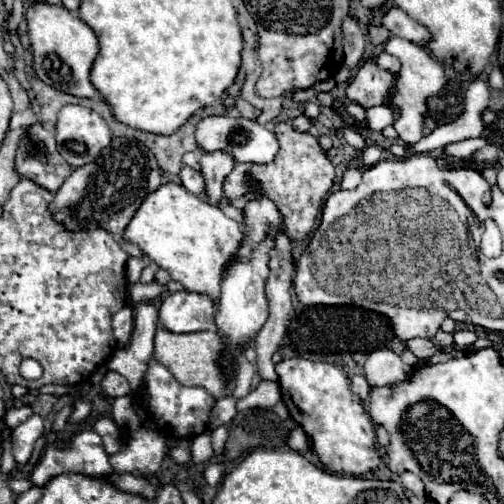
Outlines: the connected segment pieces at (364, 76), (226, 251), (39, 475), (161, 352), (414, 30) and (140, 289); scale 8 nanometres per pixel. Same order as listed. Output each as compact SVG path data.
M366 60L354 80L350 80L346 88L346 96L360 104L362 108L370 108L374 104L384 104L390 90L394 86L394 76L382 70L374 60Z
M164 182L158 190L150 192L150 196L146 196L146 200L140 204L138 212L134 212L124 232L124 240L136 244L156 266L168 270L172 280L180 282L188 292L204 292L214 300L218 300L220 296L222 270L228 266L234 252L238 250L242 236L244 236L242 228L236 220L228 218L218 206L208 204L206 200L186 192L182 184L174 184L174 182Z
M82 430L82 432L76 432L68 442L66 440L58 440L54 444L50 444L44 450L40 462L34 466L30 482L32 482L32 486L40 486L42 488L50 478L54 478L54 476L58 476L62 472L82 472L82 474L90 474L90 476L112 474L112 468L110 468L110 462L108 462L108 454L104 452L102 438L96 432Z
M166 328L156 330L154 340L154 360L170 370L170 374L184 386L202 386L214 398L222 398L230 394L230 384L226 382L226 374L218 368L218 358L224 352L224 340L214 330L192 332L192 334L174 334Z
M390 8L384 16L384 22L382 22L390 32L392 36L398 36L398 38L404 38L404 40L410 40L412 44L418 44L418 46L426 46L430 42L430 32L418 24L416 20L412 20L406 12L402 12L400 8Z
M150 282L150 284L128 284L128 302L130 306L138 304L138 300L154 300L156 296L160 296L164 292L164 286Z

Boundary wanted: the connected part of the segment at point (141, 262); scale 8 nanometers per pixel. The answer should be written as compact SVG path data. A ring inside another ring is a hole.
M128 258L126 262L126 276L130 282L138 282L142 270L146 266L146 258Z

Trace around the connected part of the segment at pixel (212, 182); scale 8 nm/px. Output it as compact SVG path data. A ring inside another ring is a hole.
M226 150L202 152L200 166L202 166L202 176L206 180L206 194L208 194L210 202L214 202L214 204L220 202L224 178L232 172L234 164L236 164L236 160Z

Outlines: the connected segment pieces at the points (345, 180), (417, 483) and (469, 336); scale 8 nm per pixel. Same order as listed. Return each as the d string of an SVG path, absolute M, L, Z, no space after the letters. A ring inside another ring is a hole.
M346 168L344 176L342 176L342 188L344 190L354 190L360 184L362 174L364 174L362 168Z
M402 472L402 474L400 474L400 482L402 482L404 488L408 488L414 496L418 496L418 498L426 498L422 480L420 480L418 476L414 476L412 472Z
M461 330L454 333L454 344L463 348L470 347L477 340L473 330ZM461 344L461 345L458 345Z

